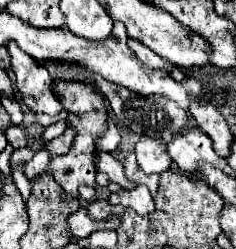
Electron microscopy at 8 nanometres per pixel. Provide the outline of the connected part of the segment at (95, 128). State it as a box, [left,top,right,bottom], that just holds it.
[49,79,107,197]

